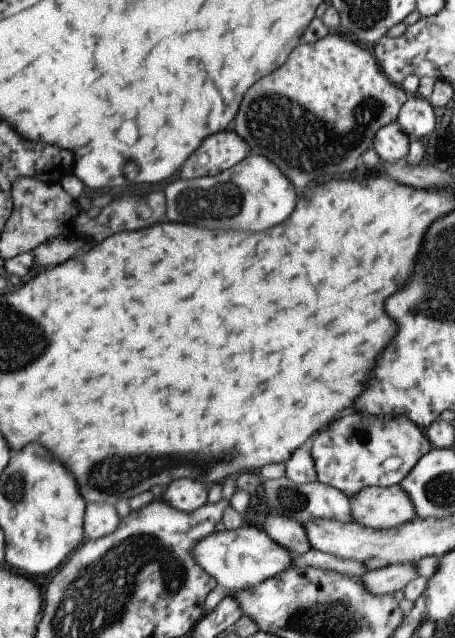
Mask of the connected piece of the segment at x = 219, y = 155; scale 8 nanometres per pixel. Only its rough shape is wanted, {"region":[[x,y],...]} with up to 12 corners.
{"region":[[232,131],[208,137],[182,165],[182,179],[218,175],[249,154]]}

